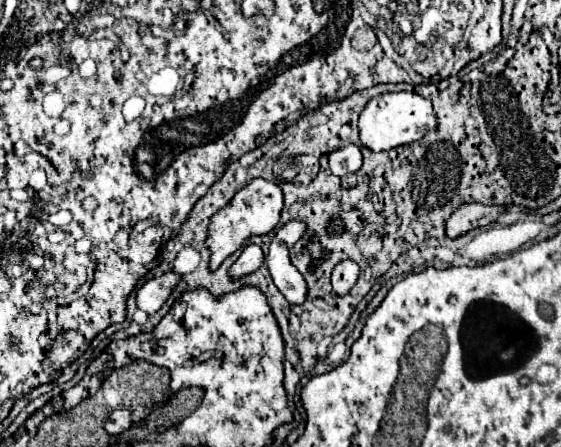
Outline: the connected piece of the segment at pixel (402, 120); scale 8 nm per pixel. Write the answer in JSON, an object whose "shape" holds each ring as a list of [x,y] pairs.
{"shape":[[[412,91],[384,93],[380,97],[374,97],[364,107],[358,127],[360,127],[360,141],[364,147],[368,147],[370,151],[386,151],[422,139],[428,129],[436,127],[436,113],[432,109],[432,103],[418,93]]]}

